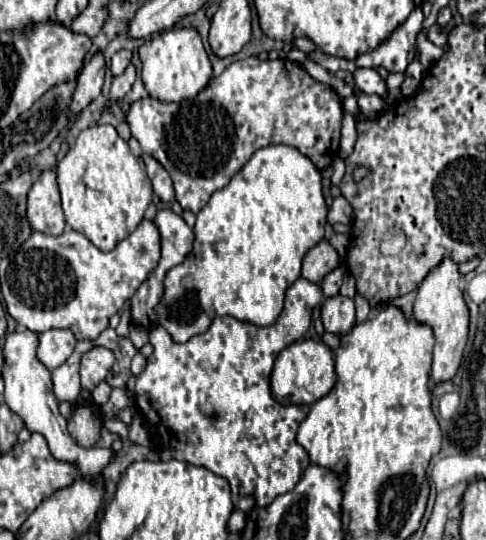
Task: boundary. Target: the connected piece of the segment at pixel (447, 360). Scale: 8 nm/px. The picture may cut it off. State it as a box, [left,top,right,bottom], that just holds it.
[414,257,468,383]

